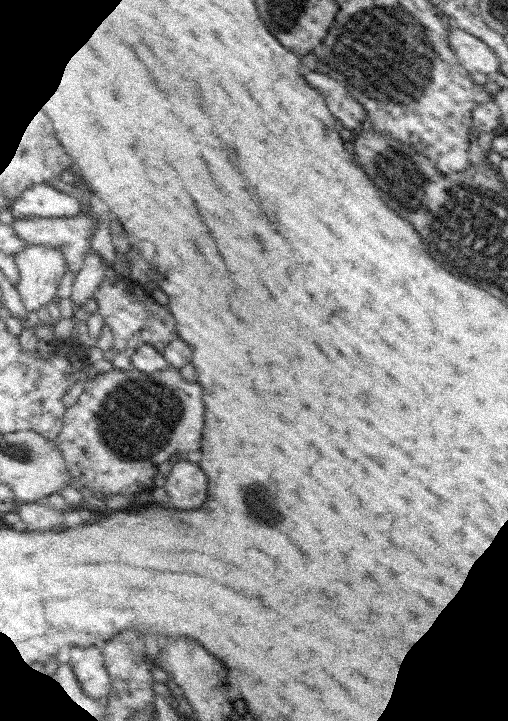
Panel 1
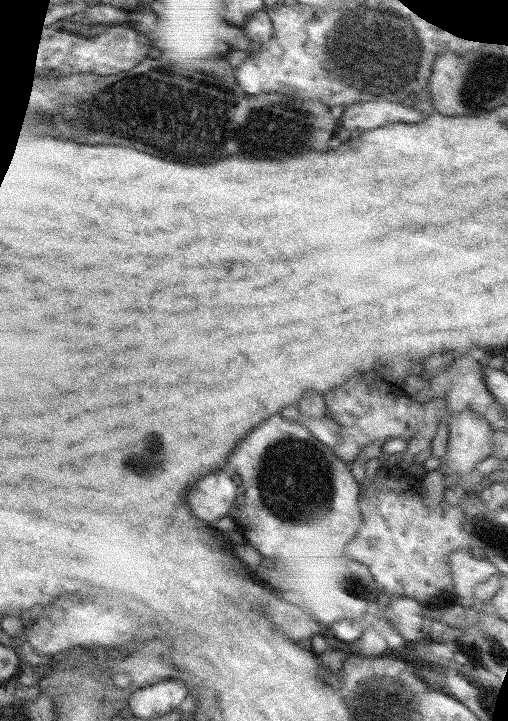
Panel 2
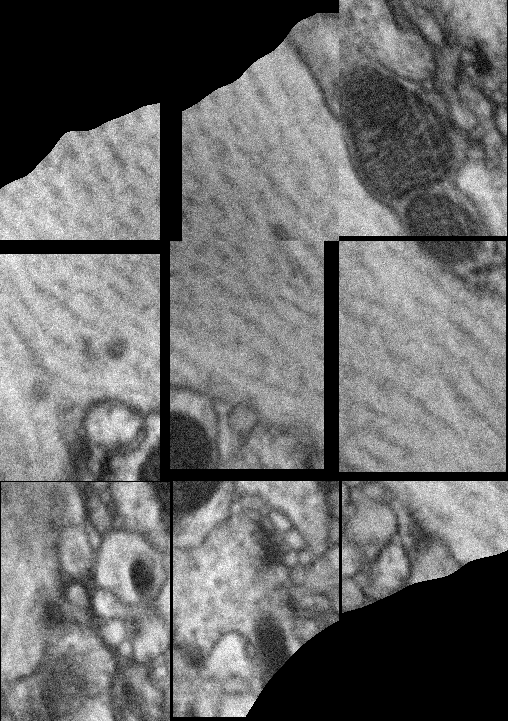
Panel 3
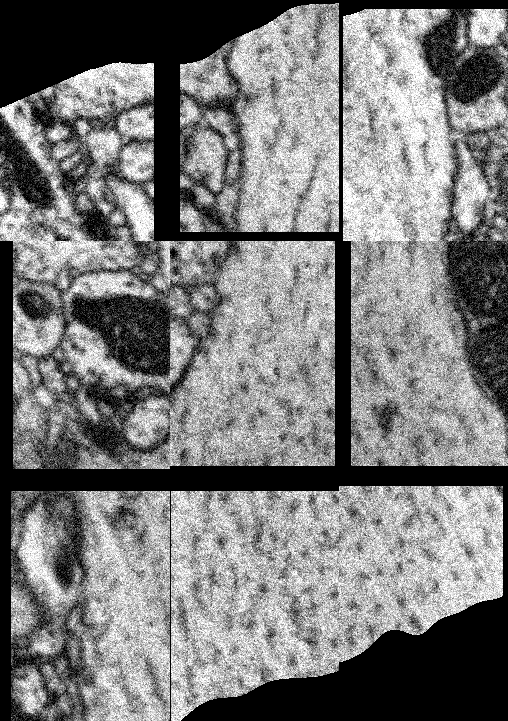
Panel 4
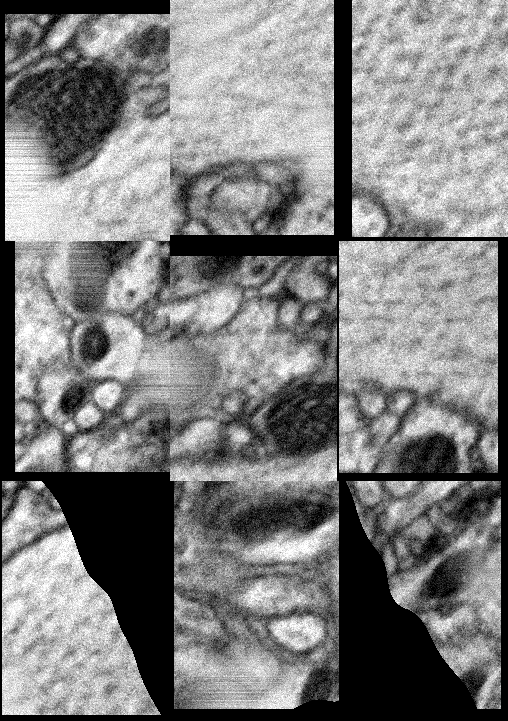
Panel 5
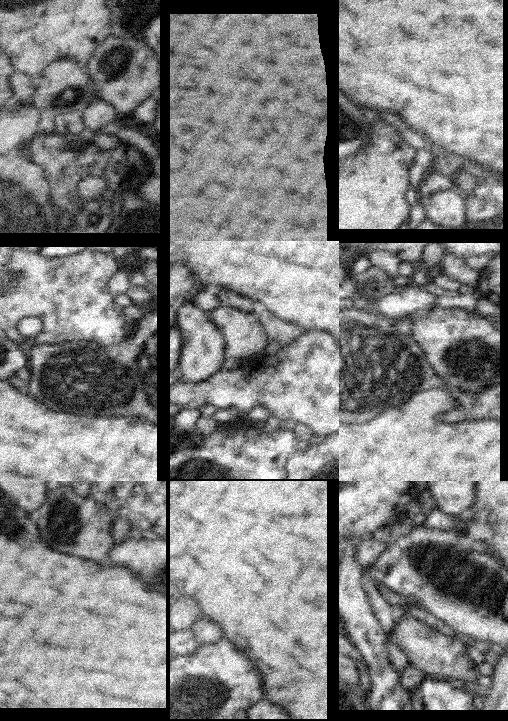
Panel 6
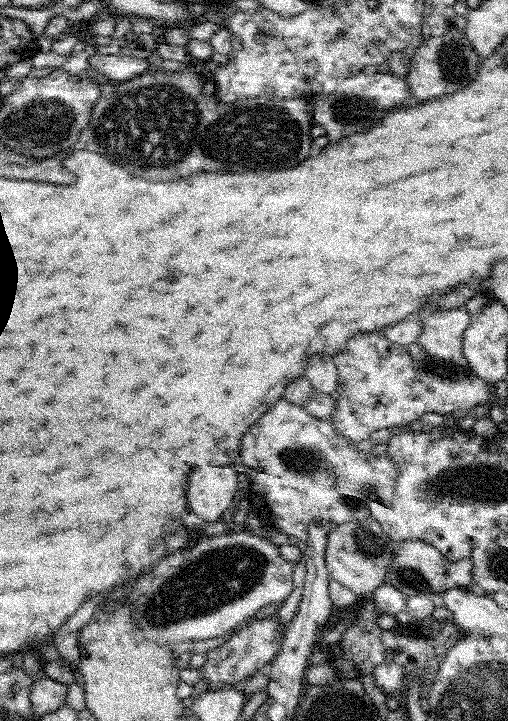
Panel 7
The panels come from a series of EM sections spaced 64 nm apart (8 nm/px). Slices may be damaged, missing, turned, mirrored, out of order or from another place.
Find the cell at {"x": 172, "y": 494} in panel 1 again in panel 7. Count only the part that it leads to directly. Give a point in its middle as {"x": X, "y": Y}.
{"x": 210, "y": 487}

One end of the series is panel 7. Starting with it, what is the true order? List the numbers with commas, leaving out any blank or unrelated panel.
7, 6, 5, 4, 3, 2, 1

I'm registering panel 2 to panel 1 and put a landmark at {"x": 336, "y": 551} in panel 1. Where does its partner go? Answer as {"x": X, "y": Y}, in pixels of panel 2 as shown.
{"x": 61, "y": 440}

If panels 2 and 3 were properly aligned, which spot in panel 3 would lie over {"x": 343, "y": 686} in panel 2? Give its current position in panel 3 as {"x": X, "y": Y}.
{"x": 57, "y": 636}

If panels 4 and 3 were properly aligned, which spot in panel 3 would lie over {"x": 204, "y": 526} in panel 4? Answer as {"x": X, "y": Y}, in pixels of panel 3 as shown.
{"x": 90, "y": 317}

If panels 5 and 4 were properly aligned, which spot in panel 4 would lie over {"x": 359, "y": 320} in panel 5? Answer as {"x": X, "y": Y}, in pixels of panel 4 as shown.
{"x": 291, "y": 297}

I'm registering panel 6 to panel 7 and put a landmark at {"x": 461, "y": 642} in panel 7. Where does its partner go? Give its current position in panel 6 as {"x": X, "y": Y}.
{"x": 25, "y": 157}

